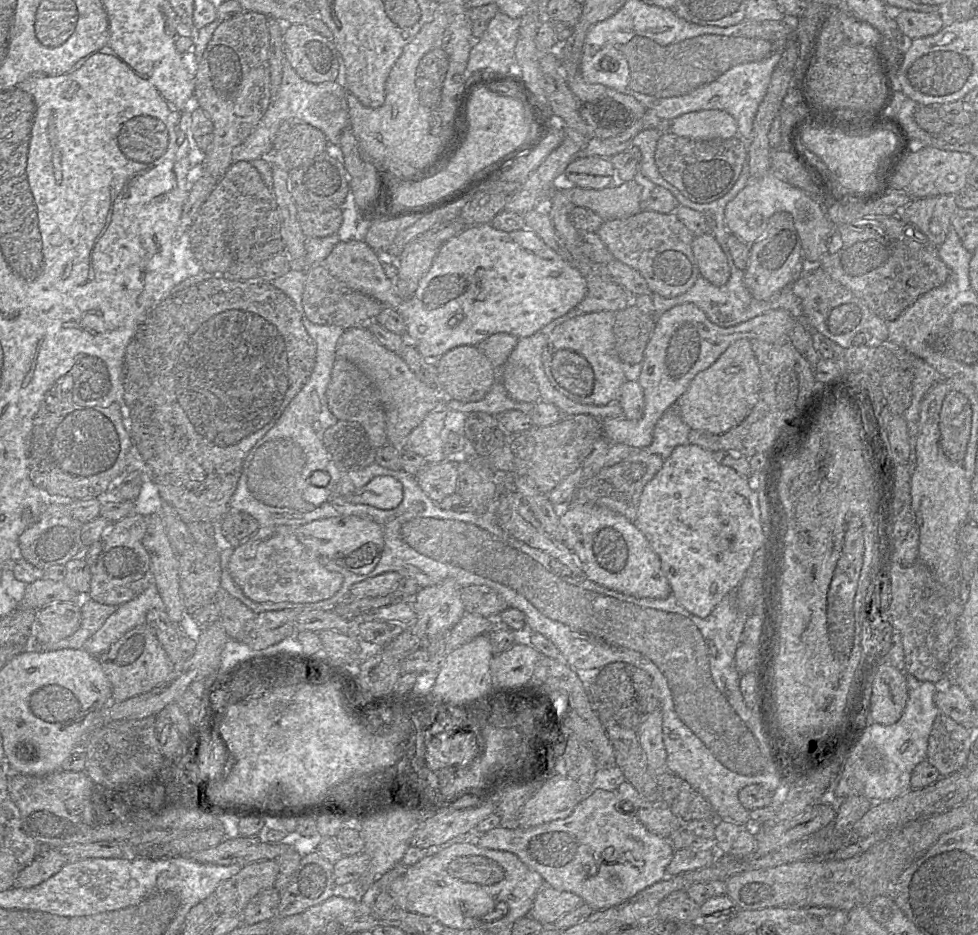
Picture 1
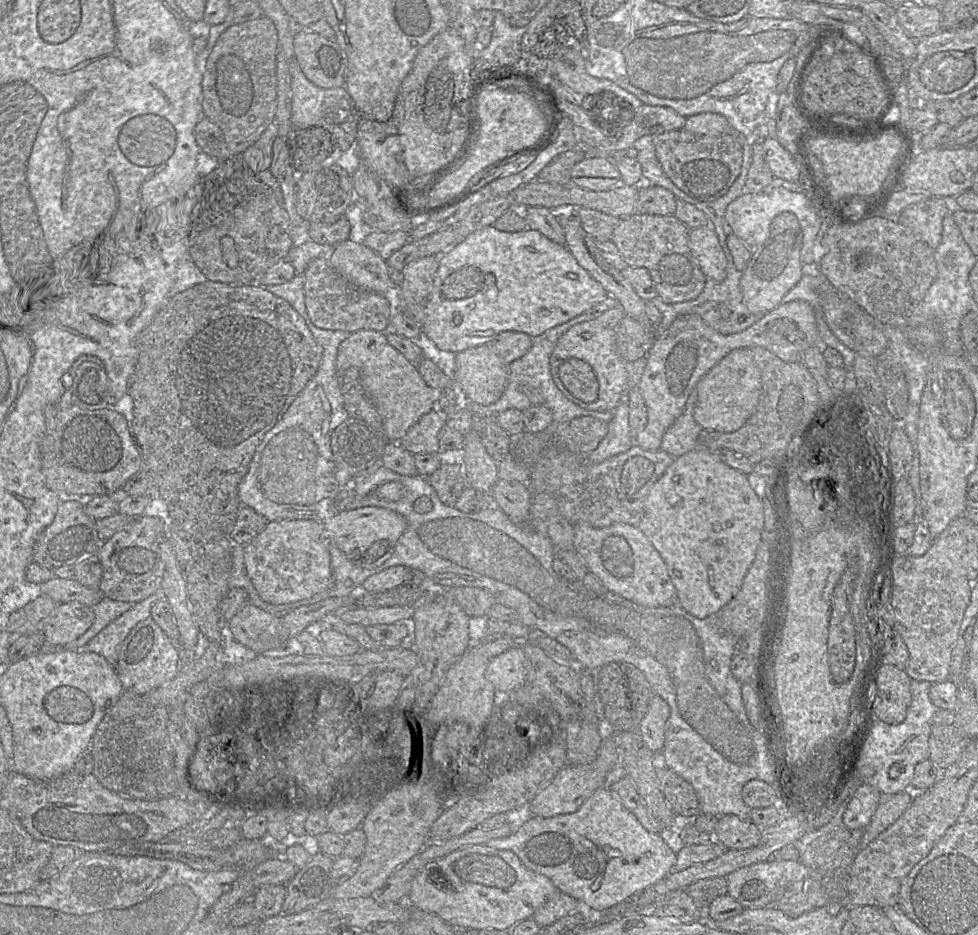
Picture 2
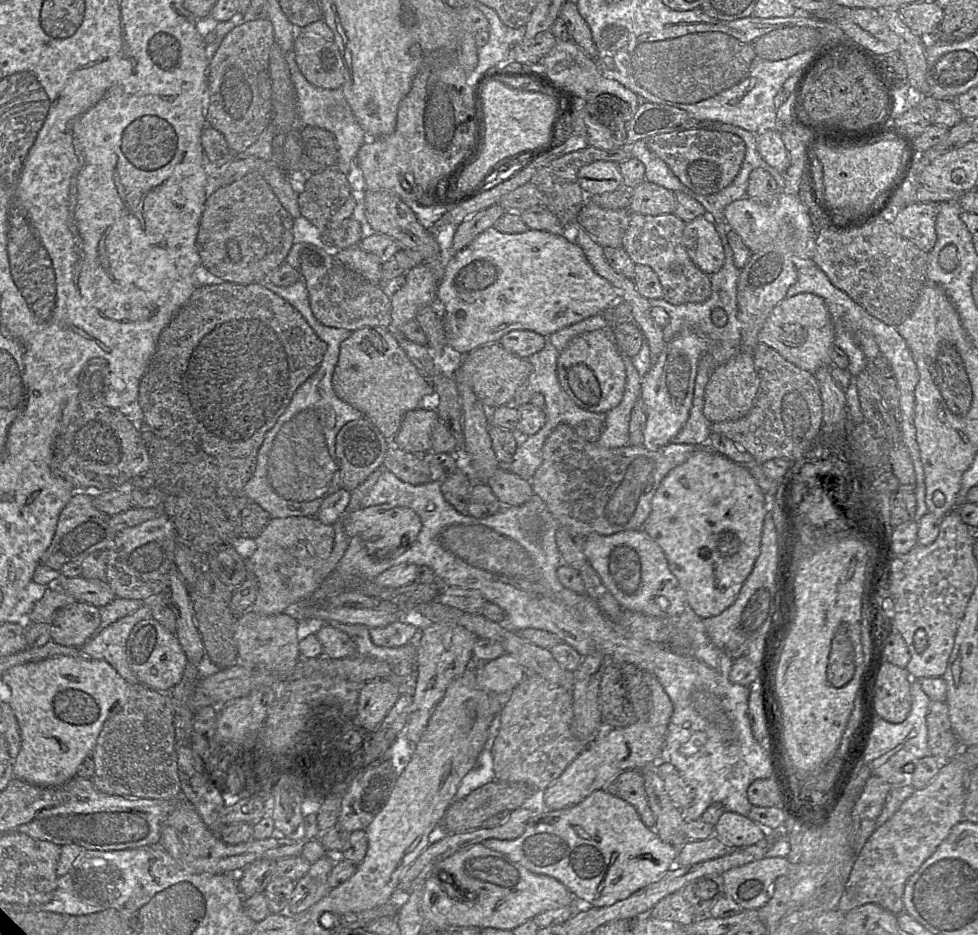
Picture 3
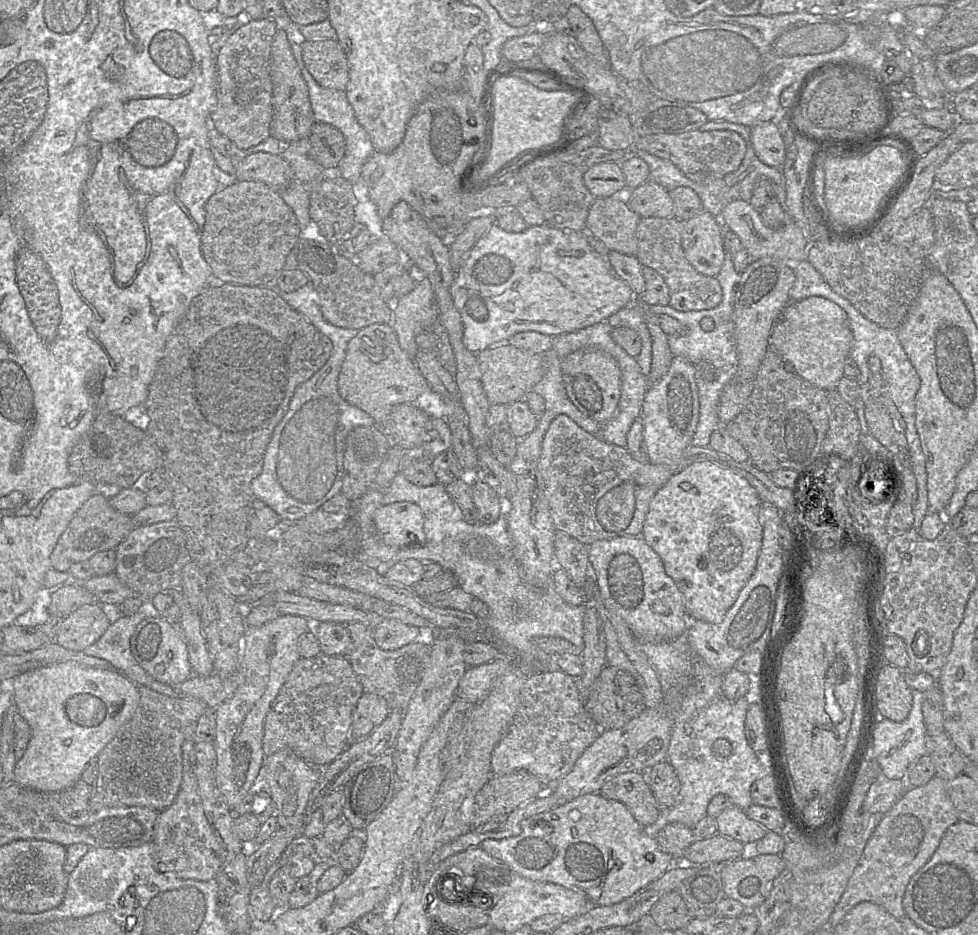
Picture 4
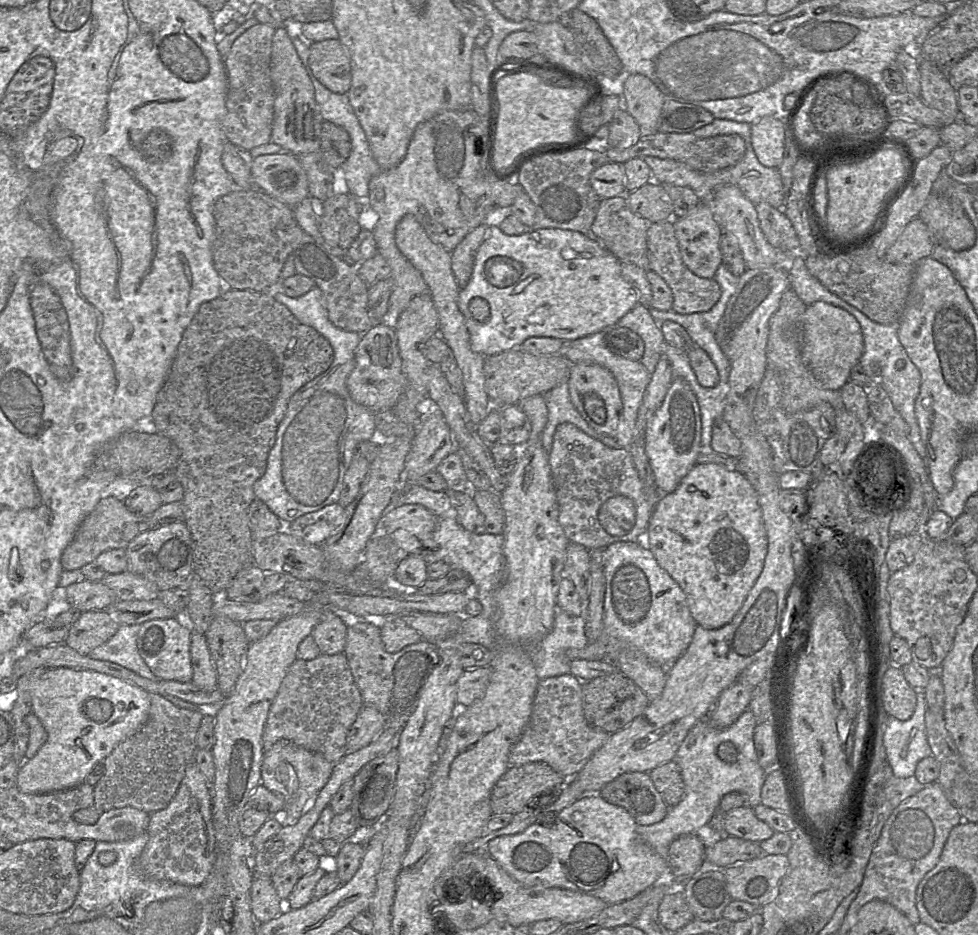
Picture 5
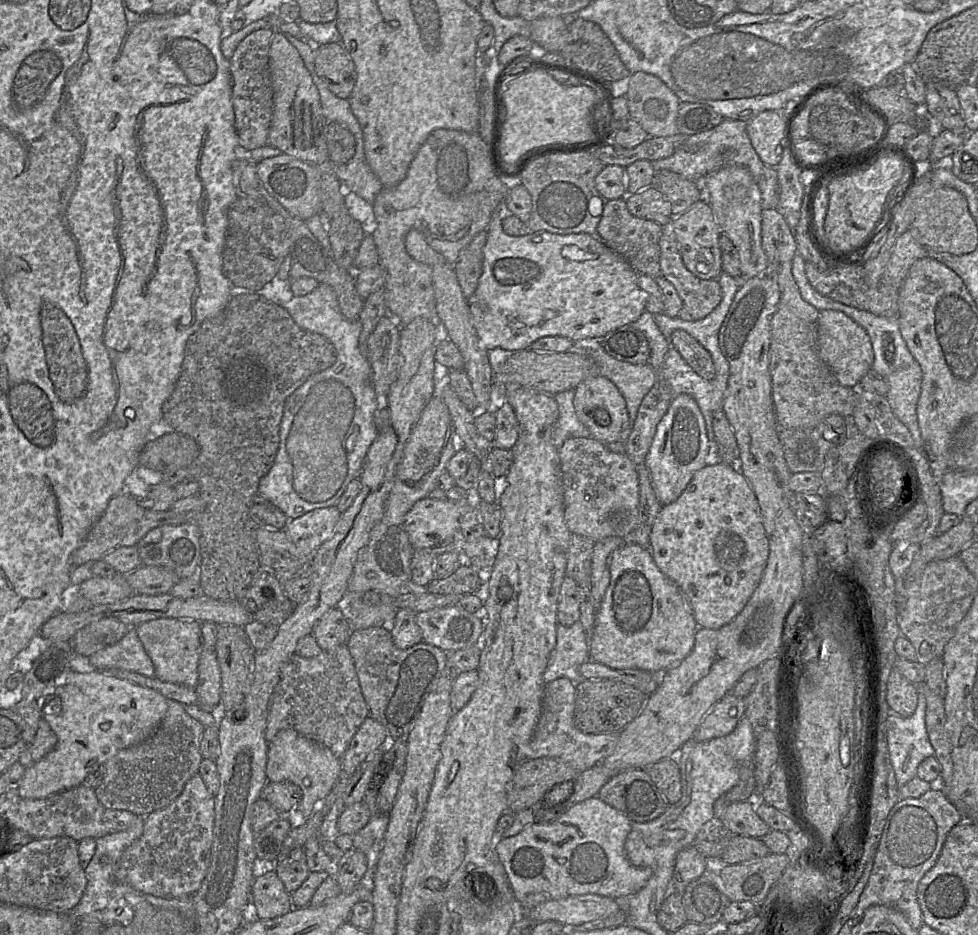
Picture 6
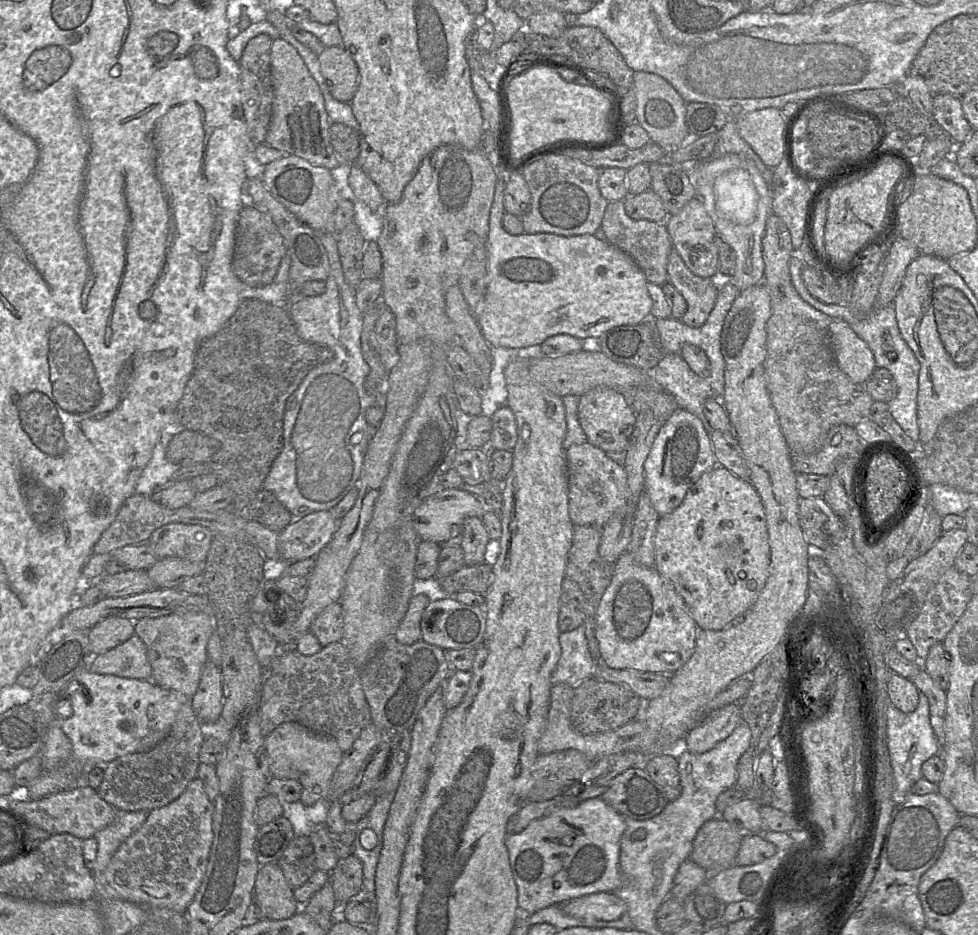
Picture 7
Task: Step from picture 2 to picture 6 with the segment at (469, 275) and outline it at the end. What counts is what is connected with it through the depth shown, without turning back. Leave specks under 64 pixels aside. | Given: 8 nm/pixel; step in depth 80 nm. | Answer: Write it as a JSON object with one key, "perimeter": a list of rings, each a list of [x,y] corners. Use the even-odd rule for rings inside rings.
{"perimeter":[[[502,201],[493,211],[490,223],[487,226],[487,242],[483,248],[483,272],[479,279],[476,291],[468,300],[473,326],[477,332],[480,343],[488,351],[494,348],[504,350],[527,350],[531,344],[539,338],[546,336],[562,336],[579,342],[587,339],[601,339],[607,332],[625,324],[635,322],[645,311],[647,293],[643,291],[637,282],[638,272],[618,253],[611,250],[605,244],[601,244],[589,234],[578,233],[559,235],[547,231],[539,231],[525,236],[509,236],[502,229],[502,220],[508,215],[506,202]]]}

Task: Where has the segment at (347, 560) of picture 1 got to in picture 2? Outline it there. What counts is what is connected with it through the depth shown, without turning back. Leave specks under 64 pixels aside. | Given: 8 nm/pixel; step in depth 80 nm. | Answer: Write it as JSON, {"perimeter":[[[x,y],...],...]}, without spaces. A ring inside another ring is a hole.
{"perimeter":[[[364,507],[348,509],[323,522],[327,536],[355,565],[373,569],[381,566],[394,552],[400,536],[407,527],[405,518],[386,508]]]}

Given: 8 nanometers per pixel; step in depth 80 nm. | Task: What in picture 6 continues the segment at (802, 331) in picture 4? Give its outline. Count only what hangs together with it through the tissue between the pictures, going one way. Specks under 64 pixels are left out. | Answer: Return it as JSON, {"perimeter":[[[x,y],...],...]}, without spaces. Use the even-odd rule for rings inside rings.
{"perimeter":[[[819,311],[816,343],[819,357],[843,386],[854,387],[871,369],[874,353],[869,336],[860,325],[841,311]]]}

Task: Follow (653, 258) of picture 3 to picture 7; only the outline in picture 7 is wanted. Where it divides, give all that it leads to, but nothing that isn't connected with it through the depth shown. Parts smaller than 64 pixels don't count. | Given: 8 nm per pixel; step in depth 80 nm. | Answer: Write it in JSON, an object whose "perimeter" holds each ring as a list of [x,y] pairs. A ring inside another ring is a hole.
{"perimeter":[[[674,249],[669,255],[667,273],[668,282],[687,303],[687,310],[681,321],[689,327],[701,327],[715,306],[718,277],[702,278],[693,274]]]}

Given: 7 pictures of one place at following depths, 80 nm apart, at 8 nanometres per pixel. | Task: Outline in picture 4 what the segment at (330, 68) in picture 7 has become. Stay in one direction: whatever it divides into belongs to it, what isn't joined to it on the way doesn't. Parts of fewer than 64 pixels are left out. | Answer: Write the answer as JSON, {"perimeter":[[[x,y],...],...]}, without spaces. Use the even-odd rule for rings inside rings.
{"perimeter":[[[305,40],[302,58],[309,73],[324,88],[345,91],[349,80],[347,57],[337,40]]]}

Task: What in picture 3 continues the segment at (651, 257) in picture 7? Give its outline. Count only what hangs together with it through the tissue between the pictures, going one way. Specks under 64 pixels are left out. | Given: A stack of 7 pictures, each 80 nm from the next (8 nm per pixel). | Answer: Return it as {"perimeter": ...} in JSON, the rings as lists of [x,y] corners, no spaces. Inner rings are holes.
{"perimeter":[[[587,196],[587,203],[583,206],[576,218],[576,224],[582,228],[589,237],[602,247],[622,248],[622,239],[627,230],[631,219],[631,211],[629,209],[605,209],[593,202],[589,202],[589,196]]]}

